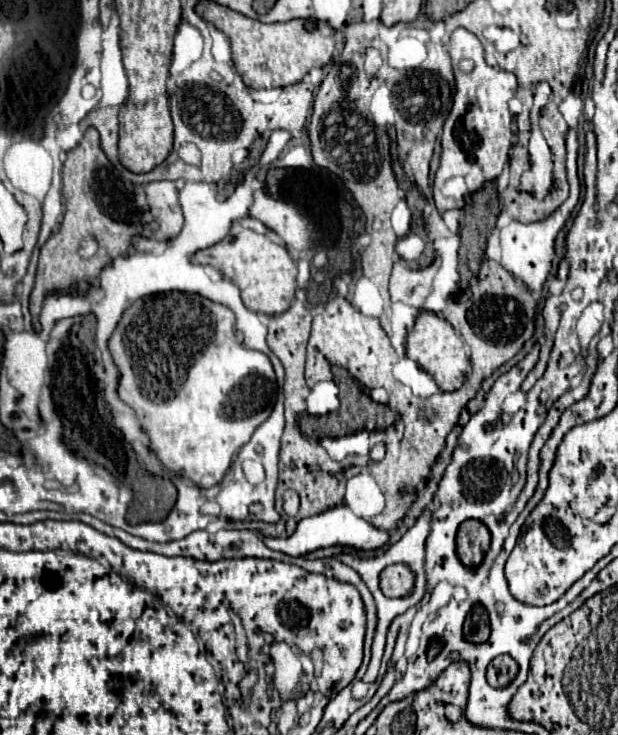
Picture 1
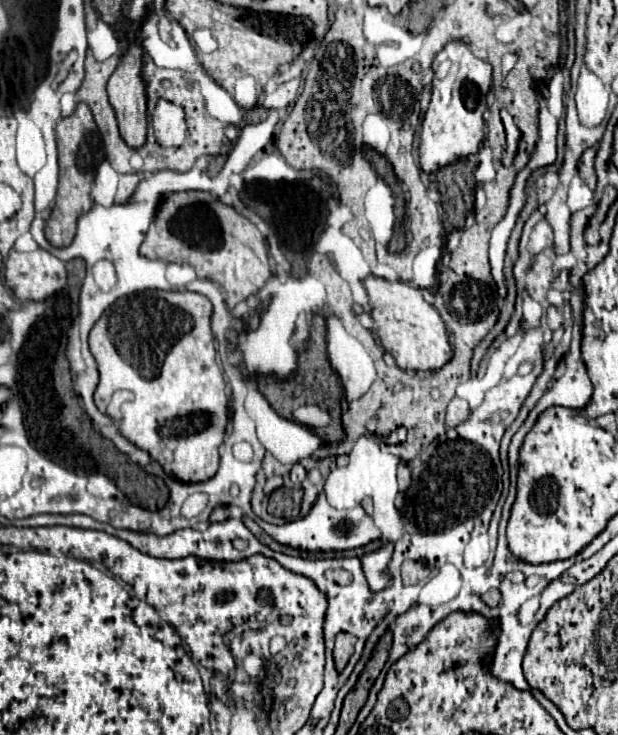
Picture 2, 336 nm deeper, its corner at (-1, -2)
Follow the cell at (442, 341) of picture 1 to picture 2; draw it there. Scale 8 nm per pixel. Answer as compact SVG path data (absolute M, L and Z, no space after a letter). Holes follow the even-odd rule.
M369 276L363 282L373 318L373 334L377 344L389 352L403 370L437 370L453 356L449 336L439 312L423 298L423 294L407 282L389 282Z

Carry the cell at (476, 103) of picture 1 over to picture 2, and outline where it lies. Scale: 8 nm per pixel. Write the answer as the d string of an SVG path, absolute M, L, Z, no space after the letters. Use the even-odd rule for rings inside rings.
M449 42L433 60L431 102L421 122L419 164L423 172L435 172L441 166L475 154L485 140L483 112L485 98L491 88L491 64L473 56L467 44Z

